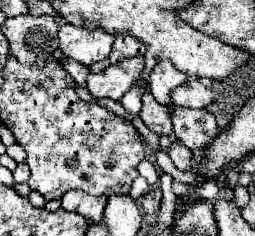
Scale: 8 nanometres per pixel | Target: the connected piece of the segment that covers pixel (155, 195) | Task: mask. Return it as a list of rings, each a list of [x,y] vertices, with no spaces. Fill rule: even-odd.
[[[152,188],[152,190],[148,190],[148,192],[142,196],[142,210],[144,210],[146,214],[154,214],[154,212],[158,212],[160,202],[162,202],[162,192],[160,192],[160,188]]]

